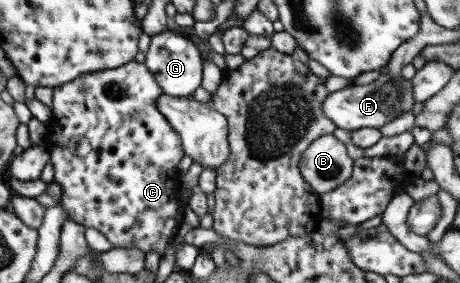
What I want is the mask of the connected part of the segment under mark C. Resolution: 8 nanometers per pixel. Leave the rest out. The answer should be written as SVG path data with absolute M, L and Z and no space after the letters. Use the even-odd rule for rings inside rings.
M135 60L128 61L113 69L101 69L99 71L93 71L93 73L83 73L83 75L75 77L74 80L67 81L67 83L59 85L59 87L52 88L51 117L44 123L45 137L43 137L43 143L47 147L49 154L48 162L51 163L53 168L52 179L61 188L58 198L60 200L60 206L67 214L67 218L76 221L84 229L93 228L97 230L111 244L111 248L134 248L143 254L149 253L149 251L155 251L160 256L164 253L165 247L167 247L167 241L169 241L168 236L173 235L173 229L176 229L183 222L182 210L184 208L179 202L181 197L180 191L178 190L180 173L175 168L175 165L179 163L179 159L183 157L184 153L181 151L179 136L171 129L171 125L167 123L163 114L159 113L159 109L155 107L155 100L158 99L161 92L163 91L157 85L157 82L151 75L151 72L145 67L145 64L135 62ZM79 141L87 141L89 143L89 151L83 153L81 157L75 154L75 149L77 149L76 144Z

